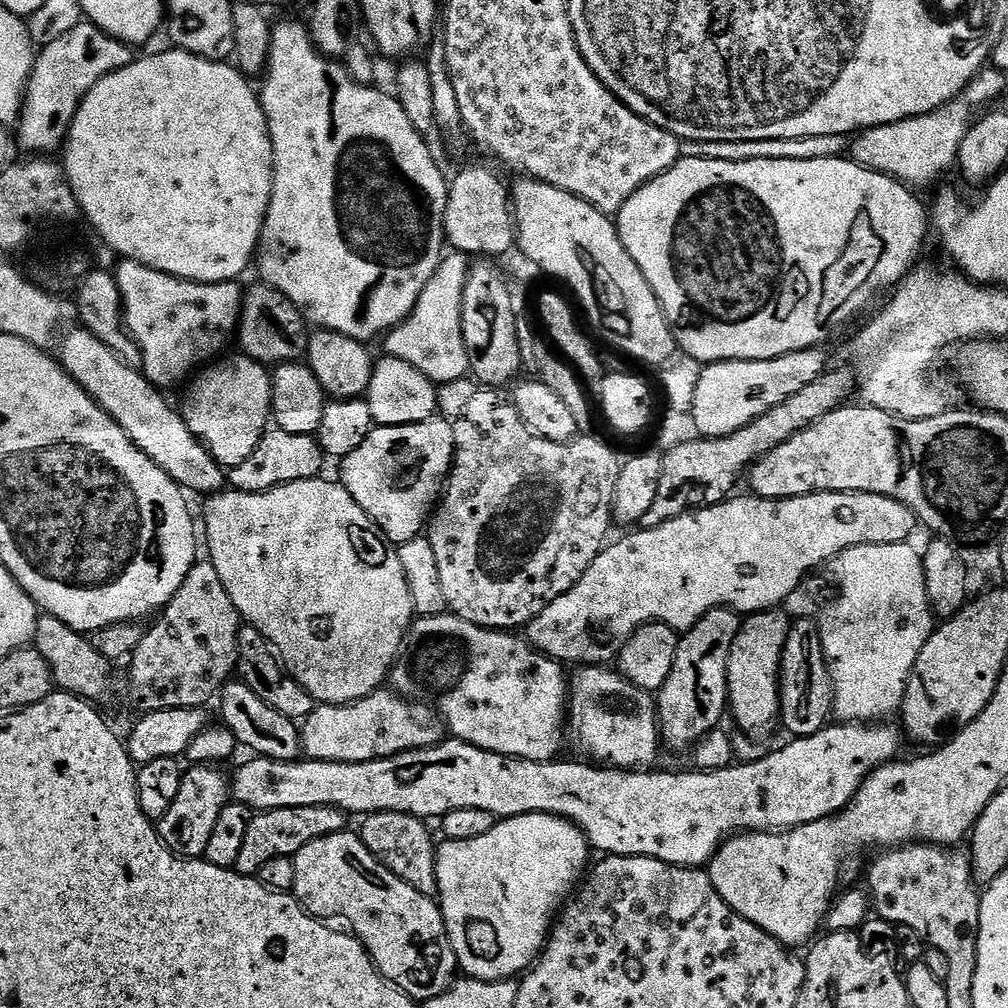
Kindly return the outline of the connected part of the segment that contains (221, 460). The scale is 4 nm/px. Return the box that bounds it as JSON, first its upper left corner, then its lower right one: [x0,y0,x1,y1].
[182,354,272,470]

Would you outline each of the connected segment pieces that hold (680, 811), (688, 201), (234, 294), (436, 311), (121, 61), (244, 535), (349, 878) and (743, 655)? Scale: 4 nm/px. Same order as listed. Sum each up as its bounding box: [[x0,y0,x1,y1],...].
[[230,722,902,868],[614,156,928,365],[114,259,242,390],[382,251,470,386],[18,22,134,154],[202,478,414,704],[292,831,457,1002],[728,613,790,732]]

